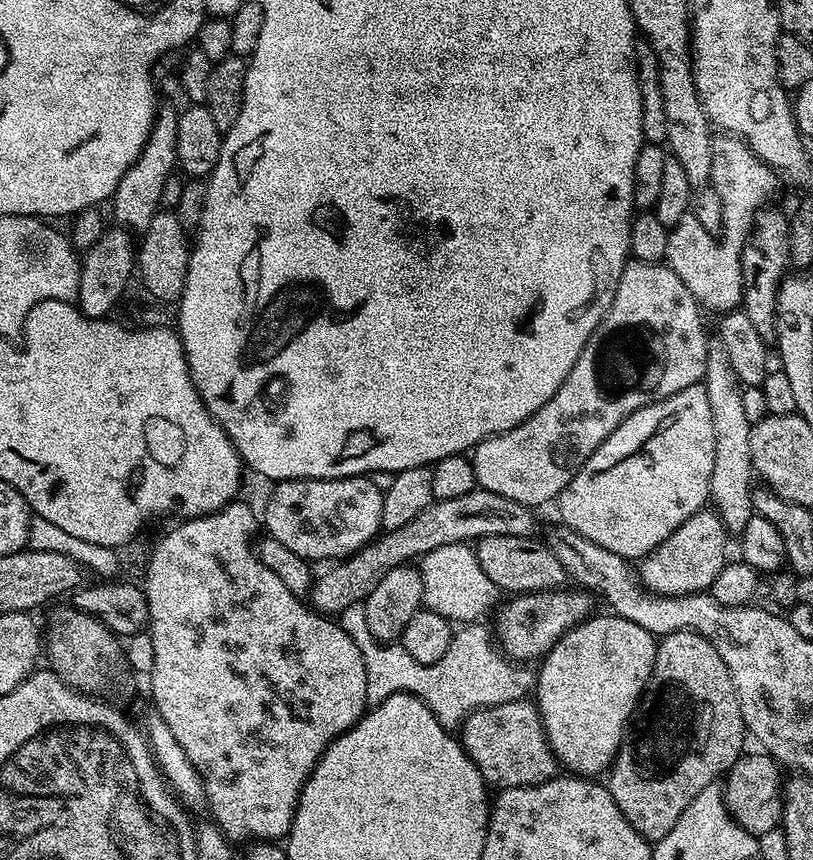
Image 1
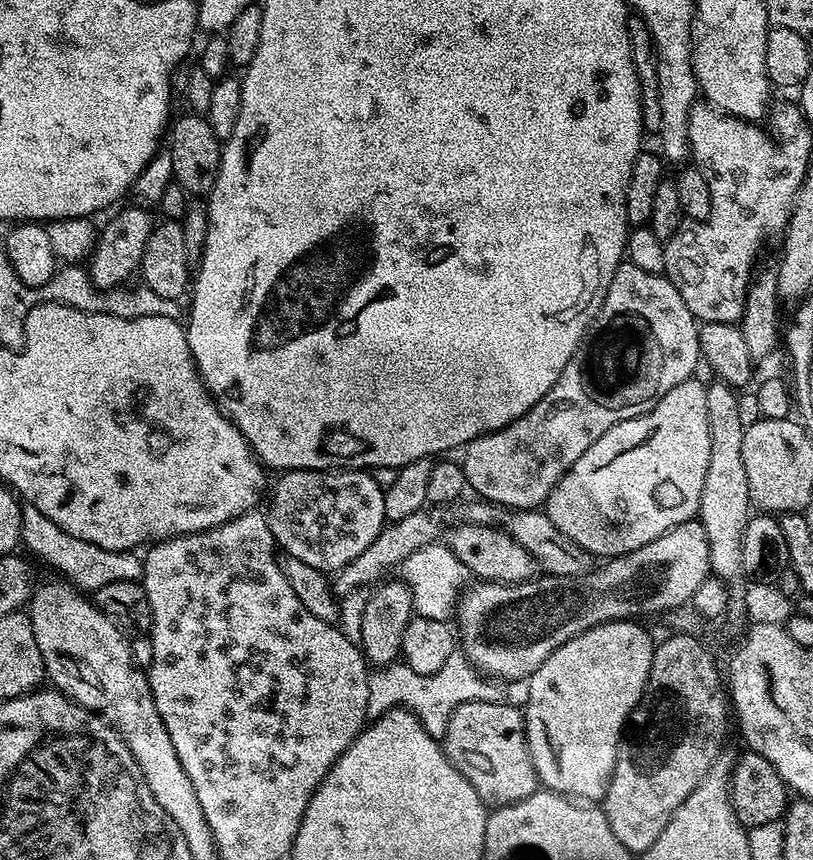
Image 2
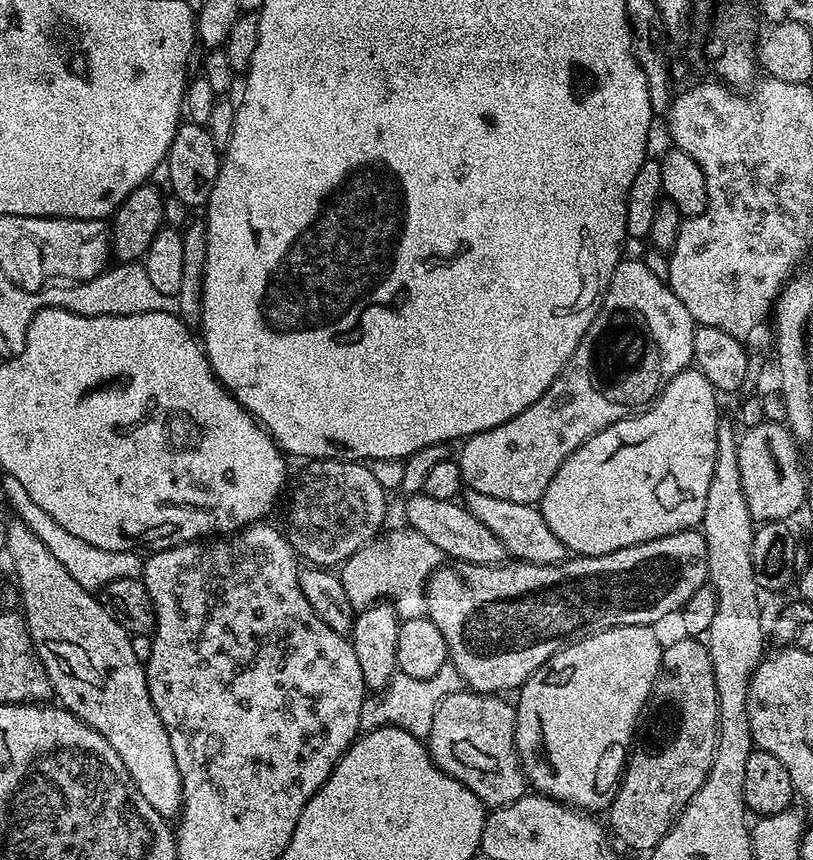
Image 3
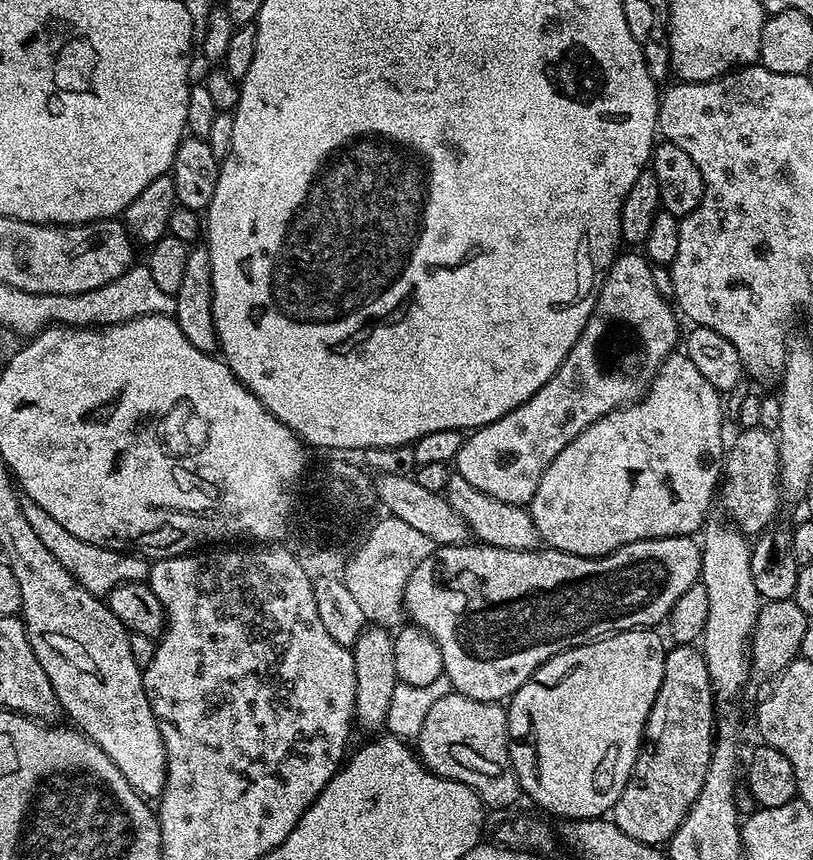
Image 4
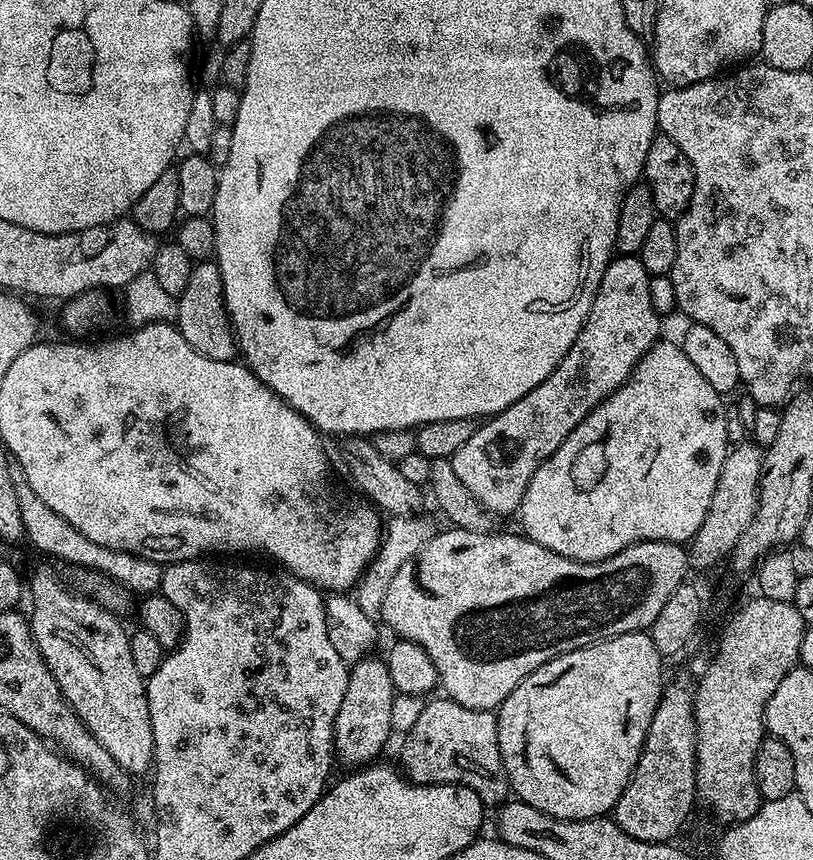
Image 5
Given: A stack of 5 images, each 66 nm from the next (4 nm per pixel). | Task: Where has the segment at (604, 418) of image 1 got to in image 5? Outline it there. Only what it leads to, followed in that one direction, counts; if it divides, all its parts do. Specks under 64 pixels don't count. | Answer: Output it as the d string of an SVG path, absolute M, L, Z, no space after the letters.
M620 254L608 264L586 322L574 338L574 346L558 366L526 398L485 419L476 432L451 457L454 474L462 486L493 517L508 516L519 509L530 478L566 442L566 438L592 411L618 391L632 370L661 339L662 317L650 302L650 277L639 255Z

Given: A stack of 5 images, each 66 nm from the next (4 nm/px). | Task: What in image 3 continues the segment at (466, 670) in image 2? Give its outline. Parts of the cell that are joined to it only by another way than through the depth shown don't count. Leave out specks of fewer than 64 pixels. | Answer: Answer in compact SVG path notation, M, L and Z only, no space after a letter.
M450 662L444 664L442 670L434 674L434 678L410 678L410 674L397 671L388 687L379 693L380 700L373 704L372 701L365 703L364 716L367 723L369 720L369 725L401 728L414 734L414 738L427 741L430 725L434 722L434 710L438 710L438 706L447 696L461 691L461 688L462 681L458 670Z

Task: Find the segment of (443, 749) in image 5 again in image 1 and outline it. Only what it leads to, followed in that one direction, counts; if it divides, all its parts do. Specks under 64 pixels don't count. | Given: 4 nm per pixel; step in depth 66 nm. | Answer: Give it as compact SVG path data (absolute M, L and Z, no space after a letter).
M531 699L515 700L471 712L459 729L458 739L467 750L474 766L478 766L485 784L493 789L545 784L557 775L556 755L548 744L540 721L540 712Z

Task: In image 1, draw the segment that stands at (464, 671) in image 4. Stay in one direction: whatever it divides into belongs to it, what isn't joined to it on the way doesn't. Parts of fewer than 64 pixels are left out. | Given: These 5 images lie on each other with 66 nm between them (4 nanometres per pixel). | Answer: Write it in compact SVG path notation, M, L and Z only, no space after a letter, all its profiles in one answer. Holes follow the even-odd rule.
M698 511L685 524L678 526L678 530L674 530L666 542L662 542L651 554L639 561L640 583L649 592L657 592L659 596L685 596L691 592L711 589L714 578L718 578L724 569L724 547L727 546L728 539L729 533L715 511ZM572 586L569 592L563 587L554 588L551 591L527 592L524 595L513 595L509 604L501 603L500 608L500 636L498 632L498 647L505 656L511 656L517 662L539 661L548 655L548 651L564 637L565 632L570 628L575 628L582 621L589 619L593 615L592 599L593 593L588 590L581 590Z

